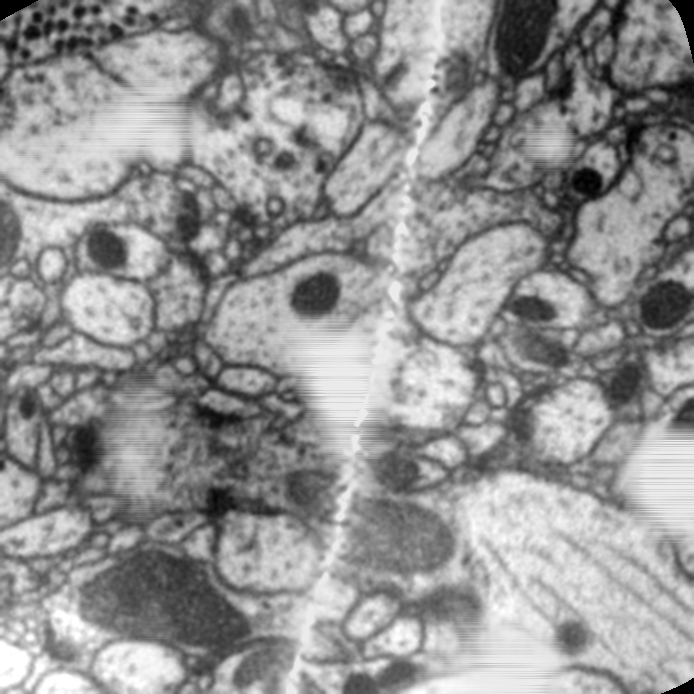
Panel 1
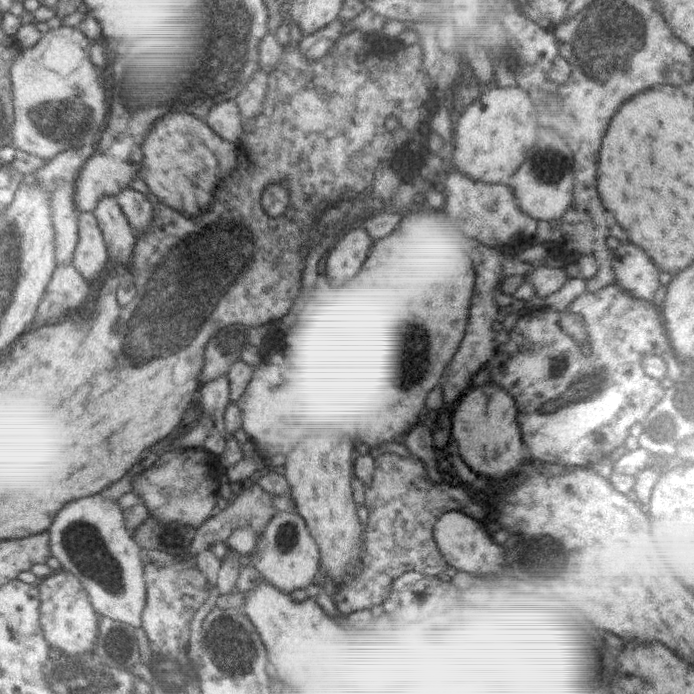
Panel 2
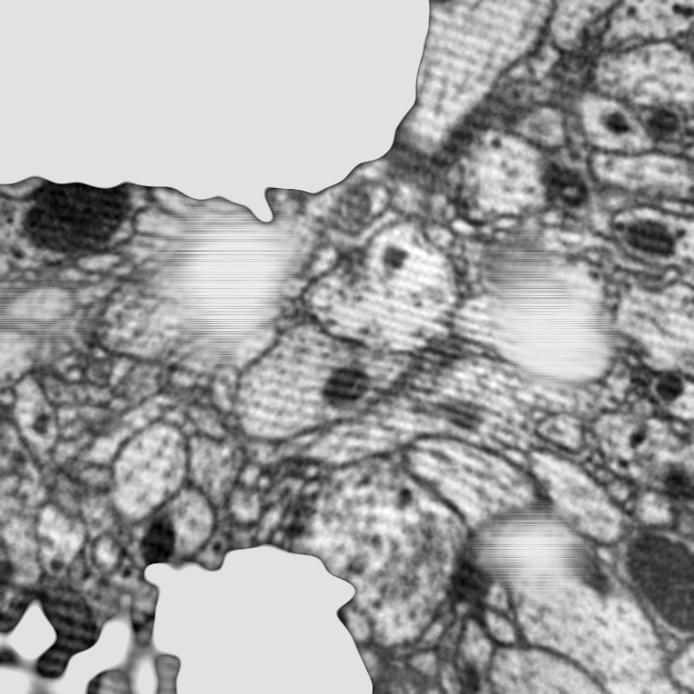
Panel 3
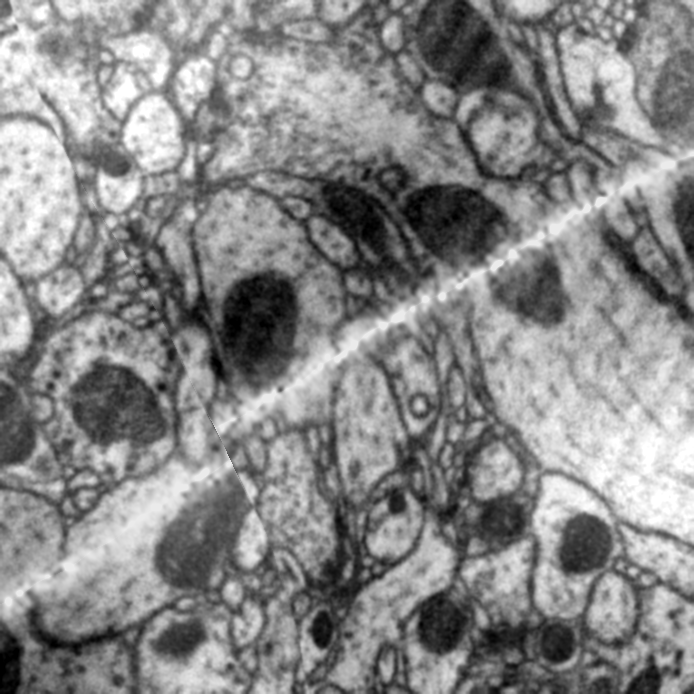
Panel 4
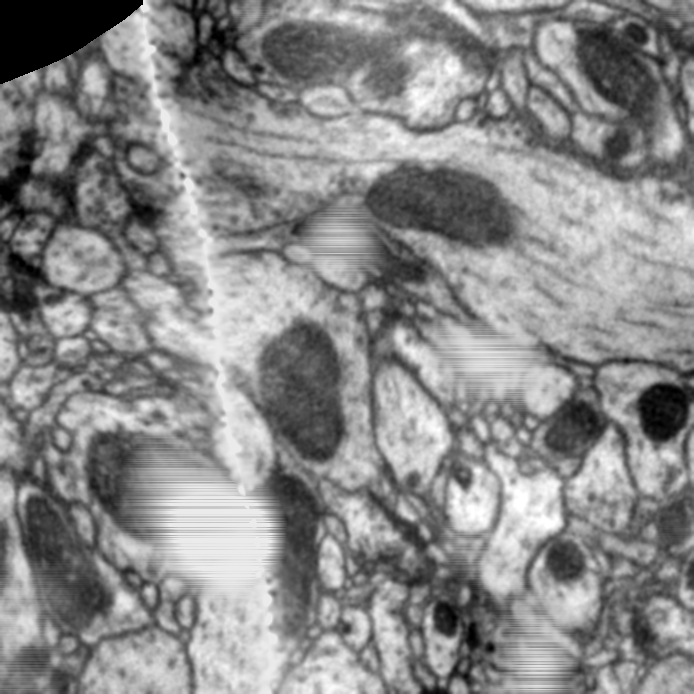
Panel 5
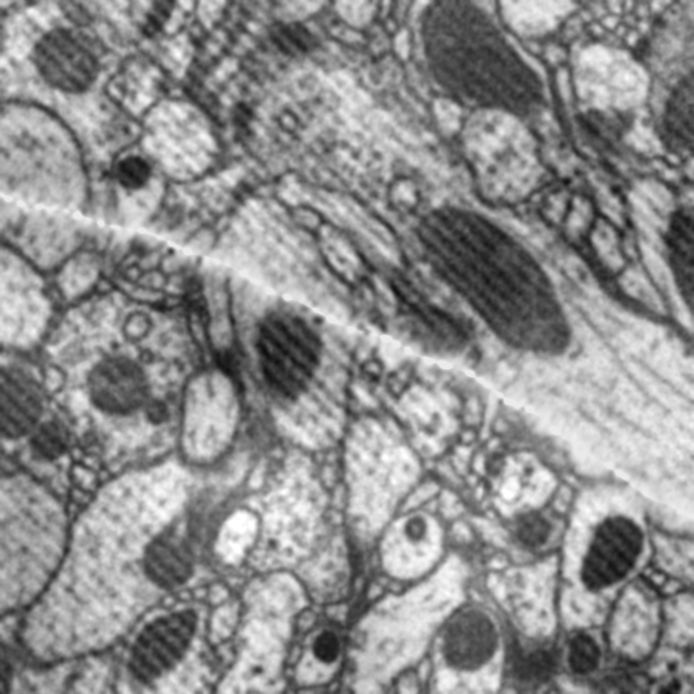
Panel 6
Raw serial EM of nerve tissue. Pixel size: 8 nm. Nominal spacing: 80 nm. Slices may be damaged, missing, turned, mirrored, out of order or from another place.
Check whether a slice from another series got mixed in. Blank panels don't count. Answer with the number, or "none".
none

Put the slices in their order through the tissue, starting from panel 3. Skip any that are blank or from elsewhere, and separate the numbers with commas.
3, 1, 2, 6, 4, 5

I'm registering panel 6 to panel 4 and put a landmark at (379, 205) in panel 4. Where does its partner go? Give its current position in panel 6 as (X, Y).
(388, 225)

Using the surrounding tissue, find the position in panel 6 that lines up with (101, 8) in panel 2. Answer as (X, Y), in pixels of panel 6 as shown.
(562, 14)

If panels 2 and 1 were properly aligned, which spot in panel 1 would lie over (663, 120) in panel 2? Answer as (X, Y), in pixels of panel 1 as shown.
(13, 151)

